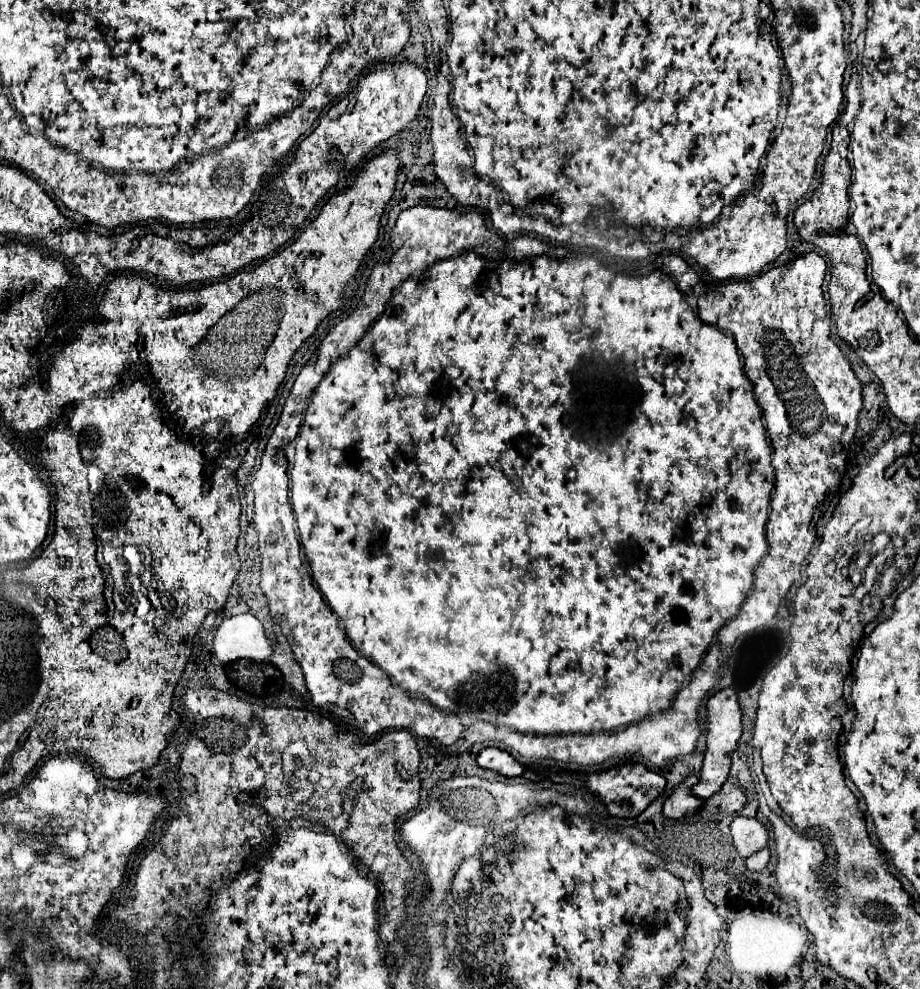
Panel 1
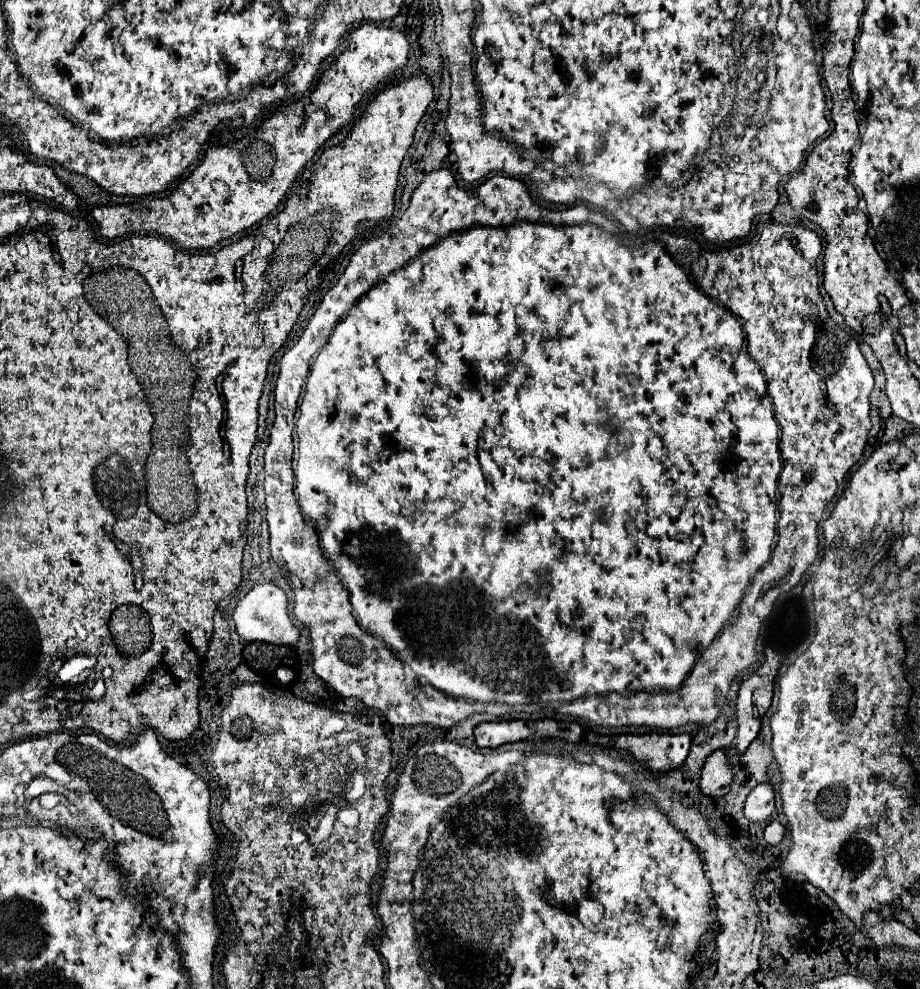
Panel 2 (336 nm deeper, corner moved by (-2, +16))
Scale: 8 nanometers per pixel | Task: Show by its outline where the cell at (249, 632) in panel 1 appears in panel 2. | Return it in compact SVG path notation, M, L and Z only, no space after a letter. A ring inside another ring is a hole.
M273 582L267 584L259 584L255 586L251 592L247 592L235 606L233 612L233 620L237 626L237 634L245 640L245 642L267 642L267 644L277 644L277 646L291 646L299 640L299 630L295 628L295 624L289 618L287 612L287 596L285 592L275 586Z

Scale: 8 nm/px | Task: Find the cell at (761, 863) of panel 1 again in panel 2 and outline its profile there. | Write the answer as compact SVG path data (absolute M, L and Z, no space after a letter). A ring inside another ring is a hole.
M769 822L767 828L765 828L765 832L763 832L763 836L765 836L765 840L769 844L779 844L783 840L783 834L785 834L785 828L779 822Z

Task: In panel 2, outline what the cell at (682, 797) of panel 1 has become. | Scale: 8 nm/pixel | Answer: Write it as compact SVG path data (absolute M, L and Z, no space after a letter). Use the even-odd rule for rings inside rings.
M717 750L713 752L707 760L705 766L701 770L701 792L705 796L725 796L729 792L733 774L727 762L727 754L725 750Z

